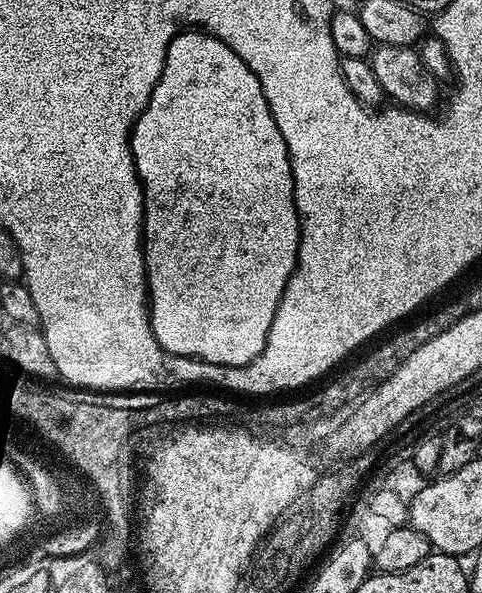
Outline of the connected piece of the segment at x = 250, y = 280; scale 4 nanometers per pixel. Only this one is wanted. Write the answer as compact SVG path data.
M193 28L180 32L168 44L168 52L164 60L164 72L160 72L160 80L156 88L152 88L152 96L134 122L134 130L130 134L130 151L136 164L138 179L142 181L144 196L144 253L146 256L146 289L148 291L148 309L150 327L160 344L169 354L198 358L201 362L211 362L217 366L247 366L260 352L264 352L264 344L270 339L272 320L276 320L276 308L280 308L280 300L284 296L284 288L292 276L298 263L298 245L300 244L301 226L298 224L298 209L294 199L294 181L292 180L292 164L288 156L288 144L284 144L284 136L280 136L280 128L276 128L276 120L268 108L266 90L260 88L260 80L256 80L256 72L226 42L211 32L203 32Z

